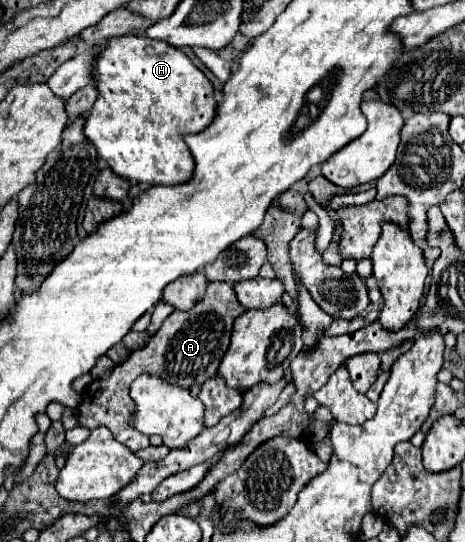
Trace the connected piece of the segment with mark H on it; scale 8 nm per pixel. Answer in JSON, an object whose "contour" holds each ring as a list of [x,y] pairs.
{"contour":[[[117,36],[117,38],[111,38],[105,46],[105,50],[99,54],[97,62],[95,62],[95,86],[97,86],[97,100],[93,104],[93,108],[89,110],[87,114],[87,122],[85,122],[85,136],[95,144],[99,156],[103,160],[107,160],[109,168],[119,174],[121,178],[127,178],[131,182],[147,182],[151,186],[157,186],[157,184],[163,184],[163,186],[177,186],[177,184],[183,184],[183,182],[189,182],[193,178],[193,156],[183,140],[183,136],[187,134],[199,134],[203,132],[217,116],[217,100],[215,100],[215,90],[213,90],[213,84],[207,80],[207,76],[189,60],[189,56],[185,56],[183,52],[179,52],[177,48],[173,48],[171,44],[165,44],[165,42],[157,42],[157,40],[149,40],[145,36]]]}

